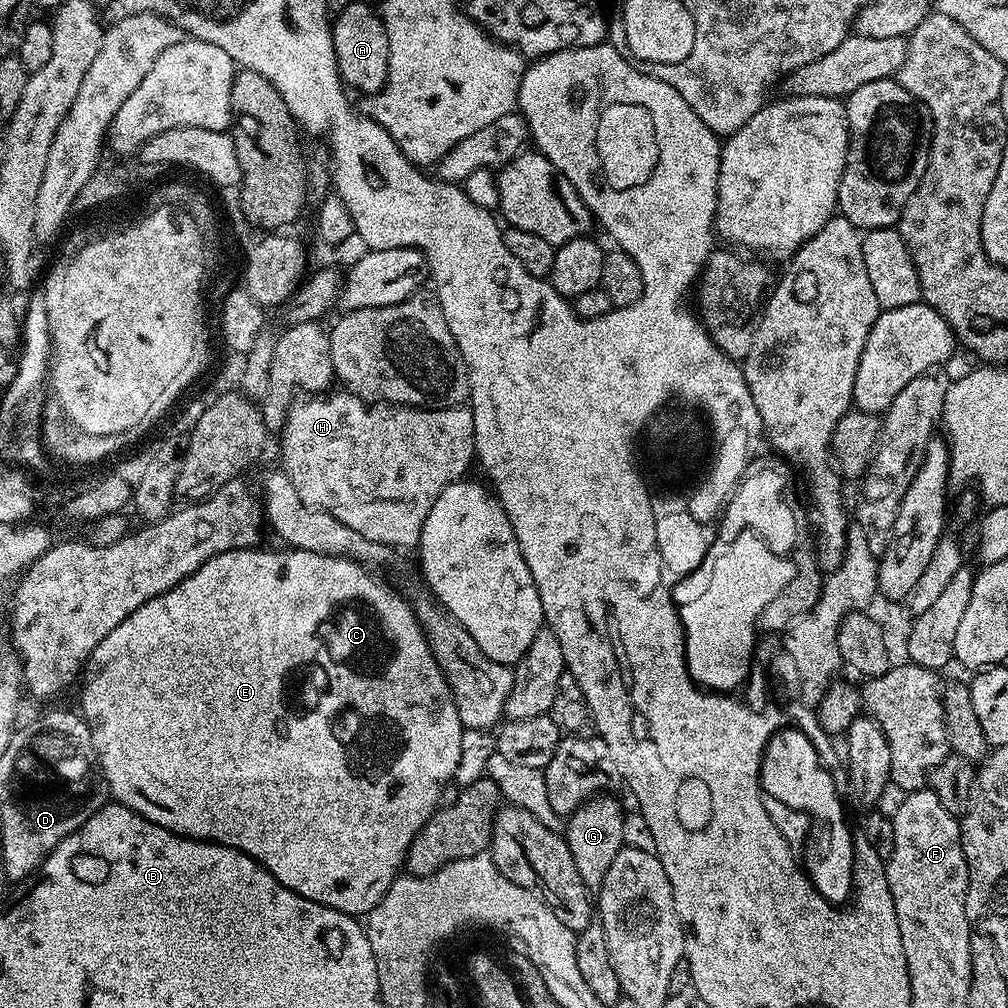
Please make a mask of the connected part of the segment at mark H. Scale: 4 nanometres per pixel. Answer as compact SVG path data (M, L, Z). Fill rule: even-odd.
M339 391L297 399L288 409L278 436L280 460L284 463L281 464L282 470L290 482L294 482L298 498L302 498L308 508L329 512L342 522L342 526L358 530L358 534L362 534L362 538L370 538L370 542L389 544L394 550L415 549L420 543L422 526L431 506L442 490L469 475L468 467L476 460L471 407L406 408L383 402L369 407L353 392Z

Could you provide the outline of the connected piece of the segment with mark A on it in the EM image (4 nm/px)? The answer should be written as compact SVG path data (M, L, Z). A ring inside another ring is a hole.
M349 2L331 21L334 54L340 70L340 79L349 89L357 88L363 94L375 94L388 81L390 42L381 13L368 4Z

